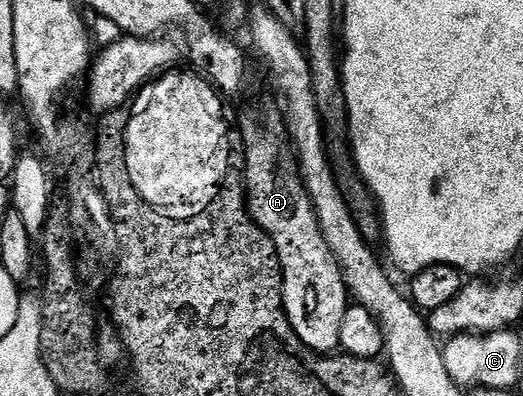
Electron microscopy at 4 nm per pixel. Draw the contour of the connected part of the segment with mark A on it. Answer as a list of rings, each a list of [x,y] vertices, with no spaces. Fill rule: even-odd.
[[[275,104],[256,105],[241,115],[240,137],[244,140],[242,184],[246,194],[246,208],[258,227],[270,235],[278,251],[280,273],[284,277],[284,310],[290,327],[294,327],[298,339],[302,339],[307,349],[313,349],[321,355],[335,354],[340,349],[342,315],[346,315],[350,304],[348,284],[344,282],[344,270],[340,268],[338,259],[334,259],[330,247],[326,247],[326,239],[322,239],[322,227],[318,227],[318,215],[312,210],[312,200],[300,177],[300,165],[296,162],[292,142],[288,139],[284,116]]]

